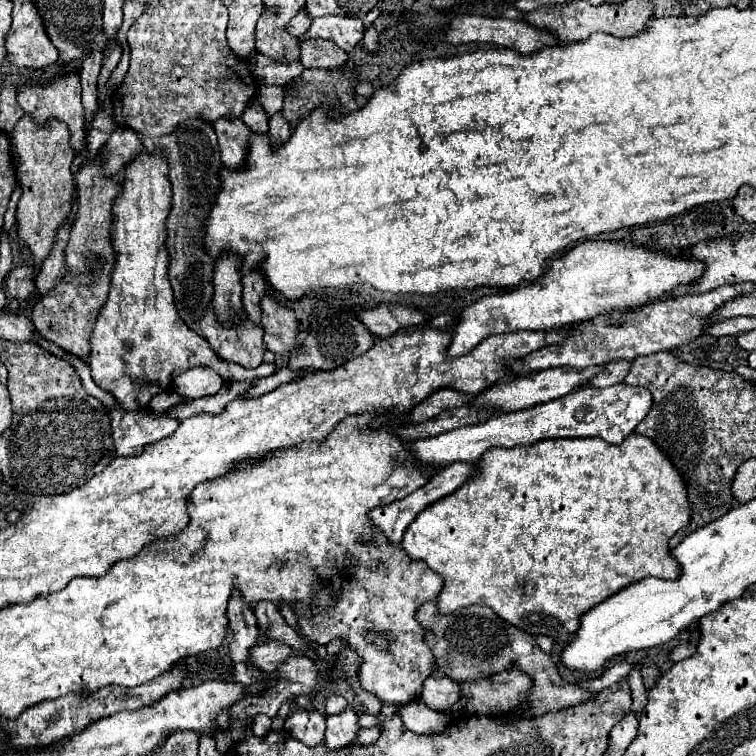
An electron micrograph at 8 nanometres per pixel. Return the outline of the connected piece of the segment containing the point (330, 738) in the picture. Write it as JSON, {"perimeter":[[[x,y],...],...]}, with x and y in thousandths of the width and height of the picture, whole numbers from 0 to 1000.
{"perimeter":[[[459,933],[454,943],[433,948],[430,978],[435,988],[459,988],[470,983],[470,978],[475,975],[475,967],[478,967],[475,946],[464,933]]]}

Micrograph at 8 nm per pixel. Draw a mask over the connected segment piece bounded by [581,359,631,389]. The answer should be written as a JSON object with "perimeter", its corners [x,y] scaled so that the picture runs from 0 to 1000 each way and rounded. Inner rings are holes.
{"perimeter":[[[811,475],[811,478],[806,478],[798,485],[795,493],[790,493],[784,501],[771,507],[769,512],[798,515],[798,512],[806,512],[806,509],[813,509],[813,507],[824,507],[824,501],[832,493],[832,488],[835,488],[835,478],[829,478],[829,475]]]}

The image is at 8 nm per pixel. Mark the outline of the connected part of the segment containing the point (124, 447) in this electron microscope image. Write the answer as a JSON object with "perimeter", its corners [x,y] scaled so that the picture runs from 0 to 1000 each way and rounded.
{"perimeter":[[[189,202],[179,213],[168,218],[165,239],[163,239],[163,255],[152,263],[149,282],[149,329],[152,329],[152,356],[147,361],[147,385],[139,406],[134,409],[128,419],[128,430],[120,443],[120,467],[118,467],[118,485],[123,504],[149,520],[155,530],[160,533],[163,544],[147,544],[147,567],[149,567],[149,586],[155,602],[184,602],[194,586],[213,583],[224,575],[229,575],[237,565],[237,557],[229,552],[213,552],[197,544],[194,533],[202,522],[216,520],[224,515],[226,501],[231,493],[247,491],[253,485],[279,485],[284,493],[290,493],[298,504],[335,504],[343,499],[356,499],[366,491],[364,480],[345,480],[337,488],[321,488],[313,480],[303,480],[290,475],[271,446],[250,435],[234,417],[231,398],[229,398],[229,382],[221,369],[221,348],[224,337],[218,329],[218,290],[226,276],[226,242],[221,237],[221,216],[216,205],[200,205]]]}

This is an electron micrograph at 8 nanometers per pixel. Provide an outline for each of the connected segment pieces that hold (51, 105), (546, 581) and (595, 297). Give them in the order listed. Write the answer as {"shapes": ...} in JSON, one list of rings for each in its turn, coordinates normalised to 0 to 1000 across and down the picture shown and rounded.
{"shapes":[[[[102,94],[78,97],[62,112],[30,112],[30,115],[25,115],[22,136],[30,142],[30,147],[36,152],[49,157],[52,163],[60,163],[67,155],[86,160],[94,171],[94,192],[97,192],[99,202],[104,202],[110,197],[110,192],[112,192],[112,179],[110,179],[112,160],[110,160],[110,139],[107,139],[107,107],[104,107]]],[[[843,573],[832,575],[821,589],[806,589],[792,578],[776,578],[776,581],[721,581],[697,591],[681,591],[681,594],[660,594],[649,591],[642,597],[634,610],[628,612],[628,623],[623,634],[618,634],[604,649],[597,655],[570,665],[562,671],[549,689],[538,697],[530,726],[544,737],[546,742],[560,742],[567,753],[573,753],[578,761],[586,761],[586,779],[578,790],[578,806],[581,811],[599,811],[610,803],[620,800],[636,800],[649,803],[663,819],[681,827],[684,832],[702,837],[702,840],[726,840],[726,843],[742,843],[755,840],[763,835],[763,819],[795,798],[798,792],[808,790],[811,784],[821,782],[824,776],[853,766],[853,763],[877,763],[877,766],[893,766],[898,761],[898,750],[893,739],[885,734],[882,716],[911,692],[914,673],[909,665],[909,649],[903,642],[901,628],[888,618],[888,610],[861,586],[856,578],[845,578]]],[[[774,319],[745,340],[731,343],[724,364],[716,364],[705,374],[673,388],[639,393],[615,406],[602,425],[591,470],[610,472],[652,440],[742,435],[808,409],[848,406],[858,398],[880,396],[882,385],[922,369],[927,361],[930,348],[903,343],[901,337],[845,329],[827,319]]]]}

